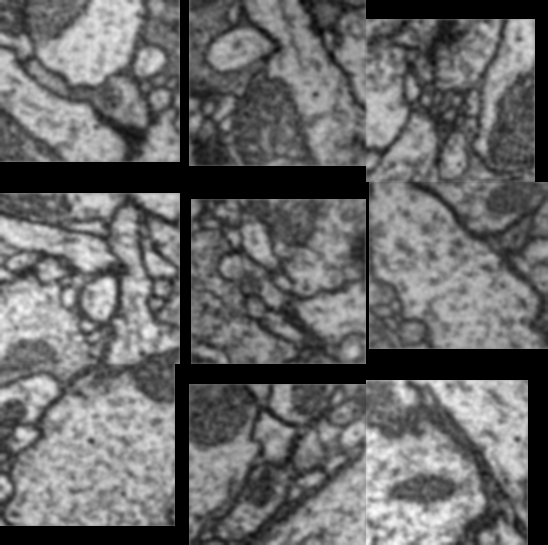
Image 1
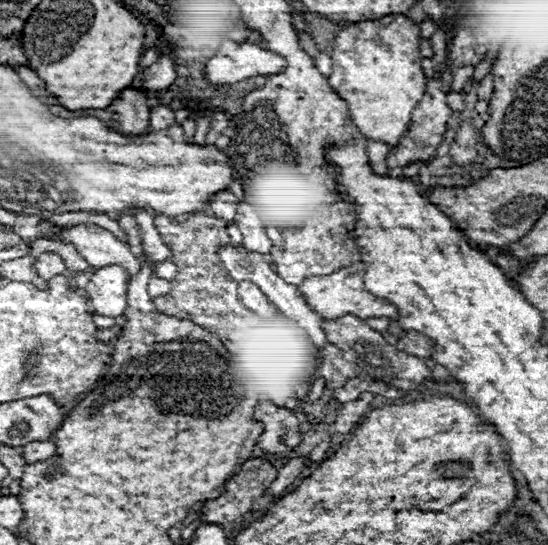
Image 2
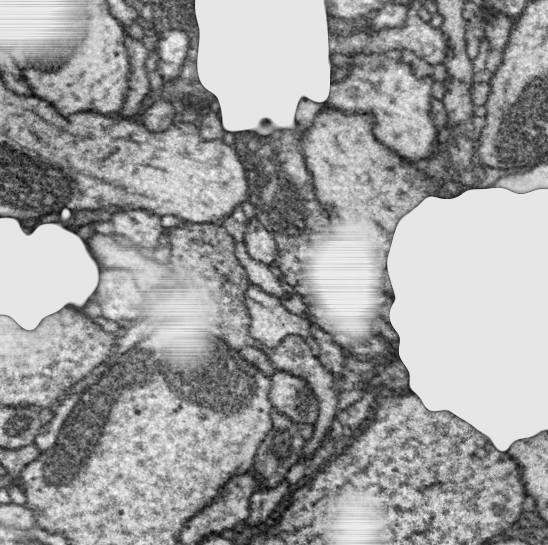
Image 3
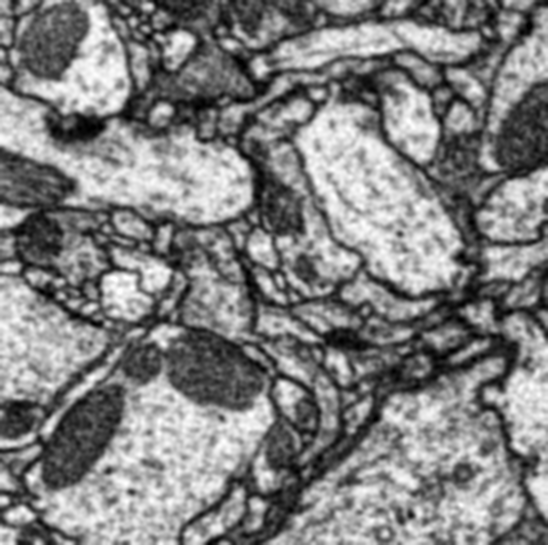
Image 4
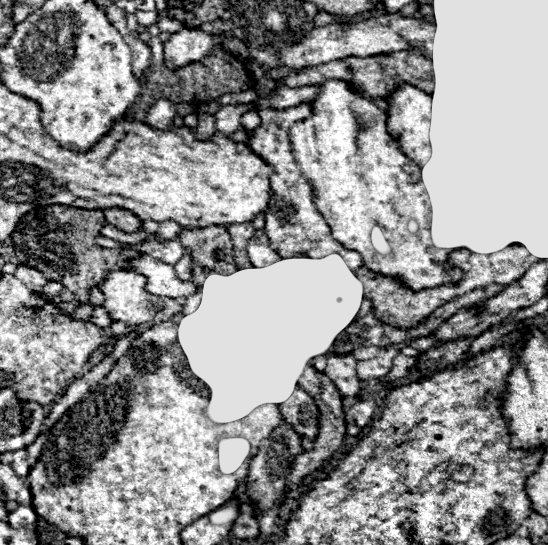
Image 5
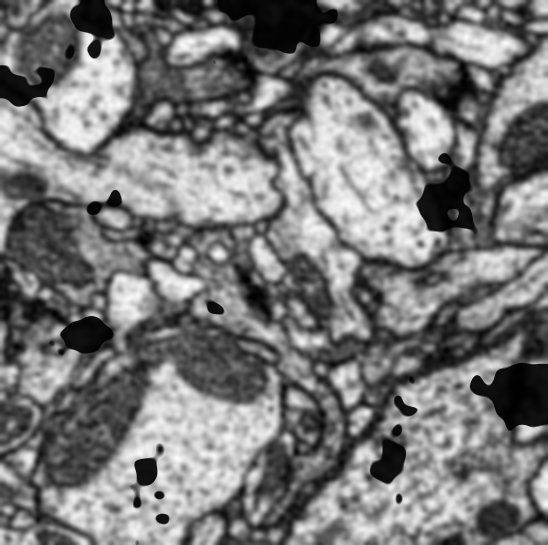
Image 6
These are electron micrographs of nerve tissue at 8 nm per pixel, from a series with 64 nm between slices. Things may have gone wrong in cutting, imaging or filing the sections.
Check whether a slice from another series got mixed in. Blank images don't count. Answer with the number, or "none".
none

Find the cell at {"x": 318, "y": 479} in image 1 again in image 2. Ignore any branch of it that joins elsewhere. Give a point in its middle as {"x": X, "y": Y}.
{"x": 292, "y": 469}

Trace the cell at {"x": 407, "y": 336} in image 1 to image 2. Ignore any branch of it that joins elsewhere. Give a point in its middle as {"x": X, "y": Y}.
{"x": 415, "y": 344}

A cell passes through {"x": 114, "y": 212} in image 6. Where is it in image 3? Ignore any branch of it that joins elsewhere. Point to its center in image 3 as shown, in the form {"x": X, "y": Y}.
{"x": 144, "y": 229}

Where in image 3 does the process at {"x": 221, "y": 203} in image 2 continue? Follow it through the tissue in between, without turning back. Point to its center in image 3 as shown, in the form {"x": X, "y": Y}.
{"x": 236, "y": 224}

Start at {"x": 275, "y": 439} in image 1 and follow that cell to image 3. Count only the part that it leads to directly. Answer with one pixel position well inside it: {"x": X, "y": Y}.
{"x": 277, "y": 455}

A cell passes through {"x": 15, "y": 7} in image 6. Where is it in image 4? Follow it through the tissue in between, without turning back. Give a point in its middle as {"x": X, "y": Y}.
{"x": 29, "y": 0}

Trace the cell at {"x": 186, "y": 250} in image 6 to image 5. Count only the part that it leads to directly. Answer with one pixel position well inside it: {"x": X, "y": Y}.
{"x": 182, "y": 270}

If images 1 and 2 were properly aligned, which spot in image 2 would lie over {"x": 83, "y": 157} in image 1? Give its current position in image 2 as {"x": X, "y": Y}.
{"x": 87, "y": 177}

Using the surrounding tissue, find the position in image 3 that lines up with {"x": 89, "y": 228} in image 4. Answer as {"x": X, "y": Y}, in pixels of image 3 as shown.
{"x": 89, "y": 228}

